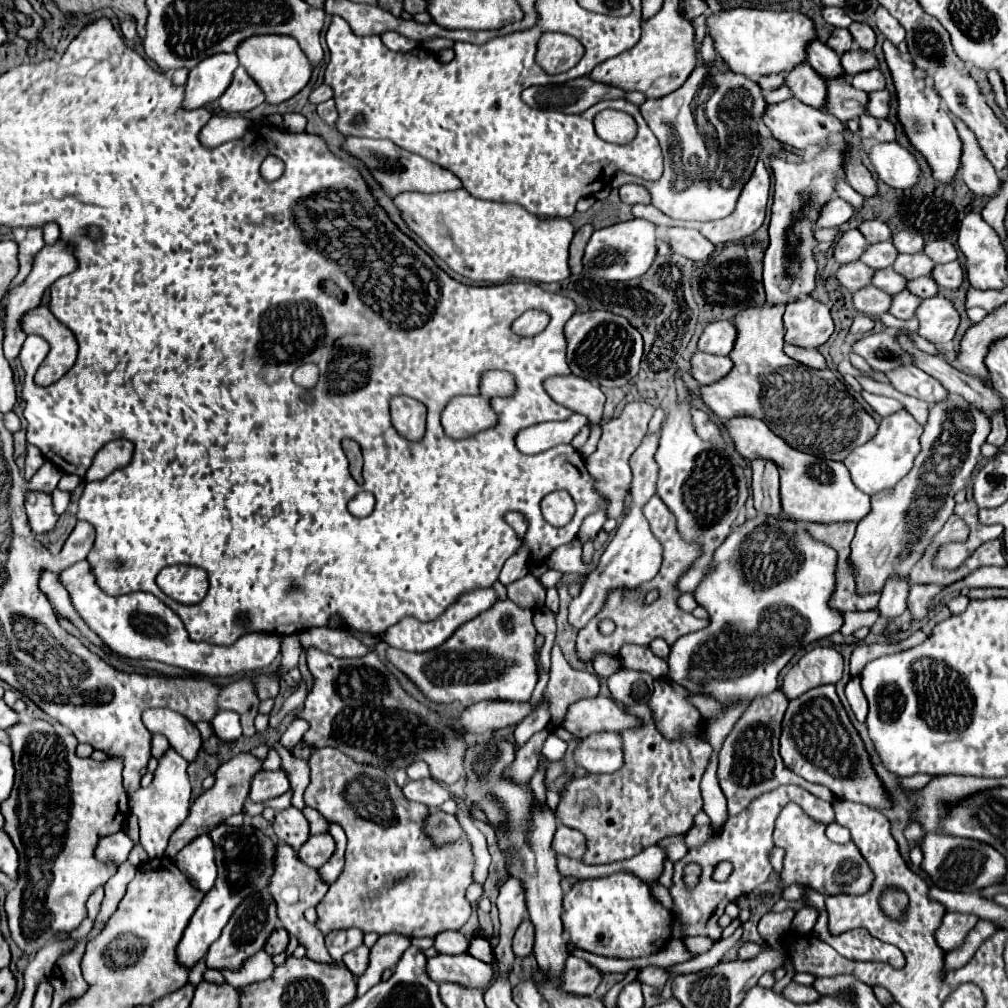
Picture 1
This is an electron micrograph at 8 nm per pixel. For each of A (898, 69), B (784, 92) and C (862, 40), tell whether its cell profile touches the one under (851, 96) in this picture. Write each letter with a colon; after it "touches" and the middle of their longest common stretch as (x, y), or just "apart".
A: apart
B: apart
C: apart

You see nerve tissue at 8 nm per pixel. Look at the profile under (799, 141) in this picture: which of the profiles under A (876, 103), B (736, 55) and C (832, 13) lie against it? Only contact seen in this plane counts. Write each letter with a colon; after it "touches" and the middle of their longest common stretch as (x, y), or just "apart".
A: apart
B: apart
C: apart

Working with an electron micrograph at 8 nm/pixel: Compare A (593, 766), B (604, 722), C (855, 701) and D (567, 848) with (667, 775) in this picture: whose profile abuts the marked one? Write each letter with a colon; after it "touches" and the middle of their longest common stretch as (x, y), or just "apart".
A: touches (620, 767)
B: touches (635, 715)
C: apart
D: touches (582, 834)

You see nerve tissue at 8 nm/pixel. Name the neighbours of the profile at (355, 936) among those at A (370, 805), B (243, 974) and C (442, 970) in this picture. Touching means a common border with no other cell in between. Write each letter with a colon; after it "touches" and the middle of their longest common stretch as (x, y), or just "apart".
A: touches (346, 928)
B: apart
C: apart

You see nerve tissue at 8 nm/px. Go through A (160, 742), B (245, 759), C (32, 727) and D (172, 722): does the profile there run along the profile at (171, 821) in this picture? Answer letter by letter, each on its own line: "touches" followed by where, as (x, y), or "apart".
A: touches (163, 752)
B: touches (176, 828)
C: touches (128, 804)
D: touches (179, 754)

